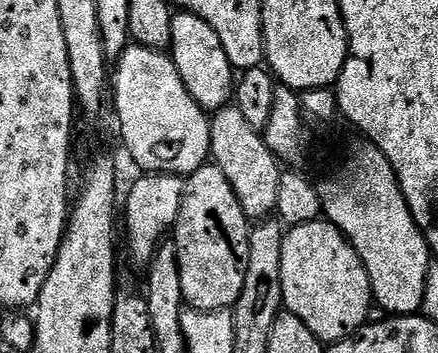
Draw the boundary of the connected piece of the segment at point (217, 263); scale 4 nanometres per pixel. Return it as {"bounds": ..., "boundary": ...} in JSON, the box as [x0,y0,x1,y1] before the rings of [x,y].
{"bounds":[171,162,251,312],"boundary":[[[206,162],[199,170],[195,170],[185,180],[185,189],[183,190],[183,206],[179,206],[179,218],[177,224],[173,227],[171,233],[172,243],[177,246],[177,257],[179,258],[179,283],[183,286],[183,298],[185,304],[190,309],[199,312],[218,312],[224,308],[232,309],[237,303],[239,294],[243,290],[243,282],[247,282],[247,262],[249,261],[249,233],[251,231],[251,221],[245,215],[243,206],[239,206],[239,198],[235,194],[235,190],[231,186],[231,182],[227,182],[227,174],[223,174],[223,170],[219,170],[219,166],[212,162]]]}

